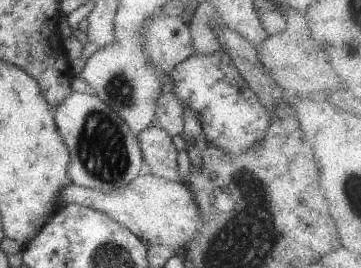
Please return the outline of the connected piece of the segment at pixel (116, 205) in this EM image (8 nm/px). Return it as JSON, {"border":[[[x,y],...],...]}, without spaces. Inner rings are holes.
{"border":[[[146,171],[129,180],[122,189],[104,193],[78,187],[70,182],[59,191],[58,195],[61,205],[74,204],[104,212],[127,228],[137,239],[147,240],[151,245],[169,246],[176,252],[182,251],[201,226],[199,212],[185,186],[180,181],[164,180]]]}

